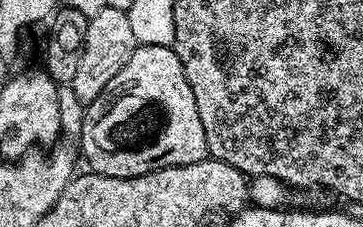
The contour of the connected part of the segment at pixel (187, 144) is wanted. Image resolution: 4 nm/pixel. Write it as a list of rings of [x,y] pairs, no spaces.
[[[139,45],[129,55],[129,63],[109,79],[109,87],[86,106],[83,114],[83,130],[77,138],[83,144],[86,168],[92,173],[110,177],[136,177],[174,165],[188,165],[208,156],[205,143],[205,127],[201,127],[201,115],[197,115],[197,103],[185,79],[185,67],[169,45]]]

